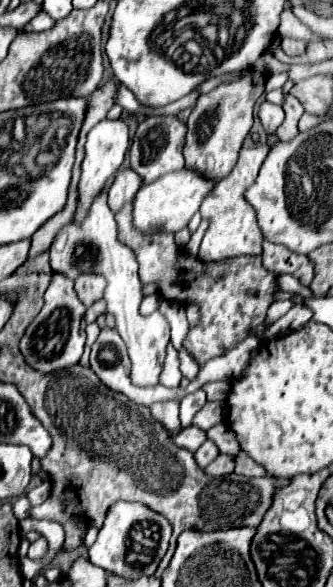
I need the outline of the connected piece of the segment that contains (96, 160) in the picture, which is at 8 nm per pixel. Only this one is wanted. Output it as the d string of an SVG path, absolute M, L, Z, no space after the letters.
M102 119L96 127L92 127L92 131L88 133L88 141L86 141L86 157L82 161L80 201L78 201L78 209L76 209L74 221L80 221L80 217L84 217L84 213L88 211L88 205L92 203L92 197L96 197L96 193L100 189L104 189L106 179L112 177L116 173L116 169L122 165L128 145L130 145L128 143L128 125L122 119L116 119L116 121Z

